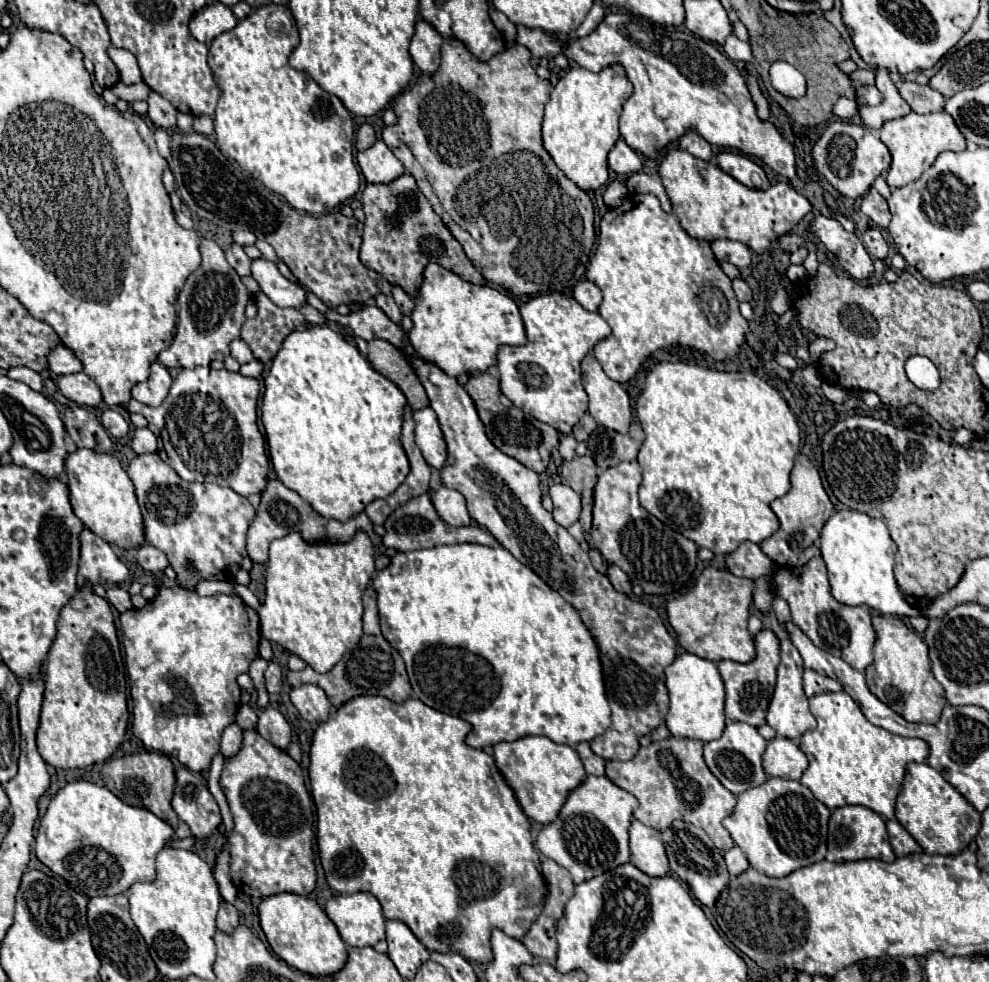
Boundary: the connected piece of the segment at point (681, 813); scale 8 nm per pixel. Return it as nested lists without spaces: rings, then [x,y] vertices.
[[[669,737],[665,741],[641,747],[629,761],[607,761],[607,777],[637,797],[639,809],[633,813],[643,825],[657,831],[667,829],[671,821],[683,819],[701,827],[717,849],[731,849],[735,843],[723,827],[723,819],[735,809],[735,795],[727,791],[703,761],[703,743],[691,739]]]

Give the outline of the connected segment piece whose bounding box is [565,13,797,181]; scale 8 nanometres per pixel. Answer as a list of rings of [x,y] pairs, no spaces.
[[[609,13],[601,25],[579,41],[567,41],[565,55],[585,69],[599,71],[619,61],[635,91],[627,99],[619,131],[625,143],[645,157],[655,157],[669,143],[695,131],[711,145],[737,149],[761,159],[777,175],[795,179],[795,153],[777,127],[757,117],[739,69],[713,43],[689,31],[669,29],[631,13]]]

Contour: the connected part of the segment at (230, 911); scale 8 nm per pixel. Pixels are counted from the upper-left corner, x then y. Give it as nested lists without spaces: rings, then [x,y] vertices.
[[[221,901],[219,913],[217,913],[217,929],[223,933],[231,933],[239,925],[239,913],[235,905]]]

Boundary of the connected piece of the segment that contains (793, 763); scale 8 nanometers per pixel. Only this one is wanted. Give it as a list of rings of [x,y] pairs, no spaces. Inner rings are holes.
[[[775,737],[767,743],[763,753],[763,769],[771,777],[781,779],[801,779],[809,761],[801,747],[785,737]]]

